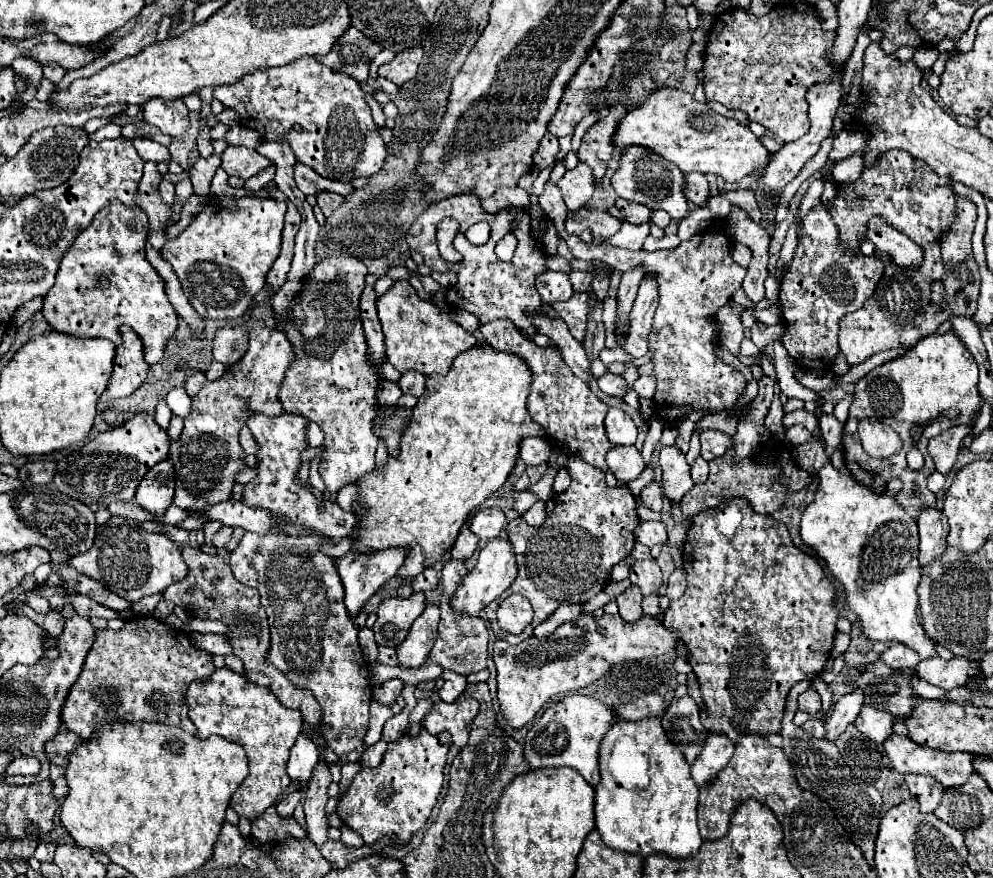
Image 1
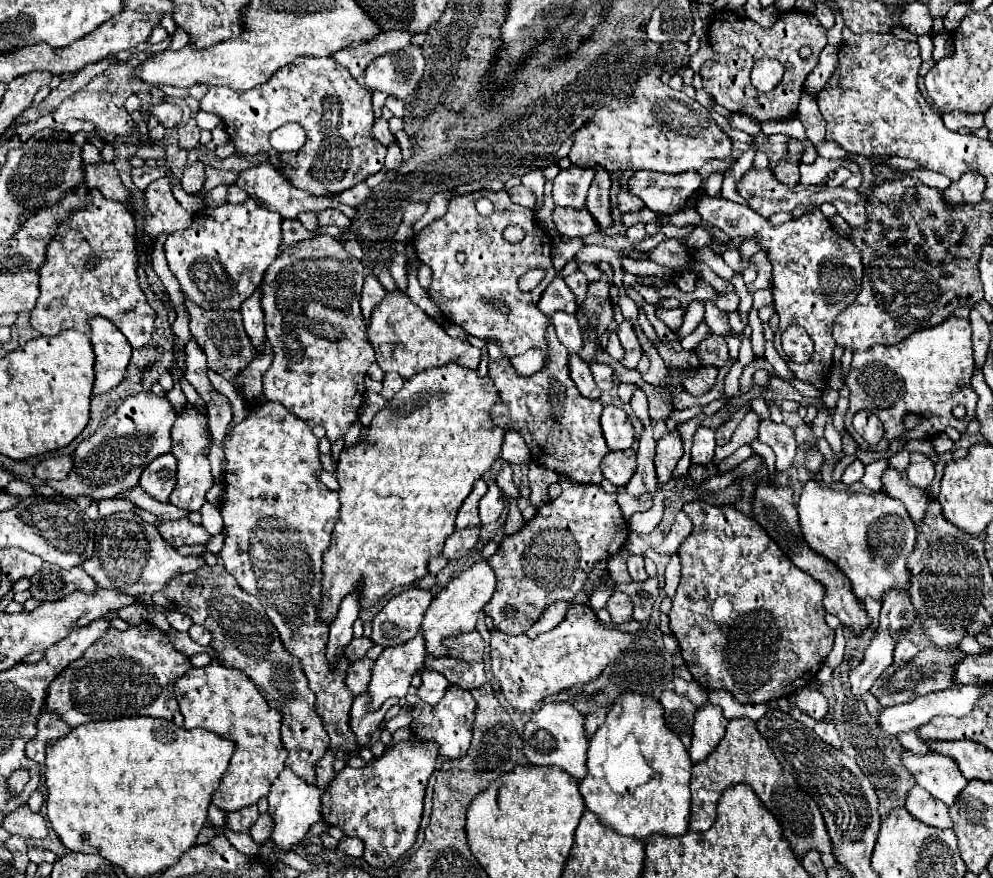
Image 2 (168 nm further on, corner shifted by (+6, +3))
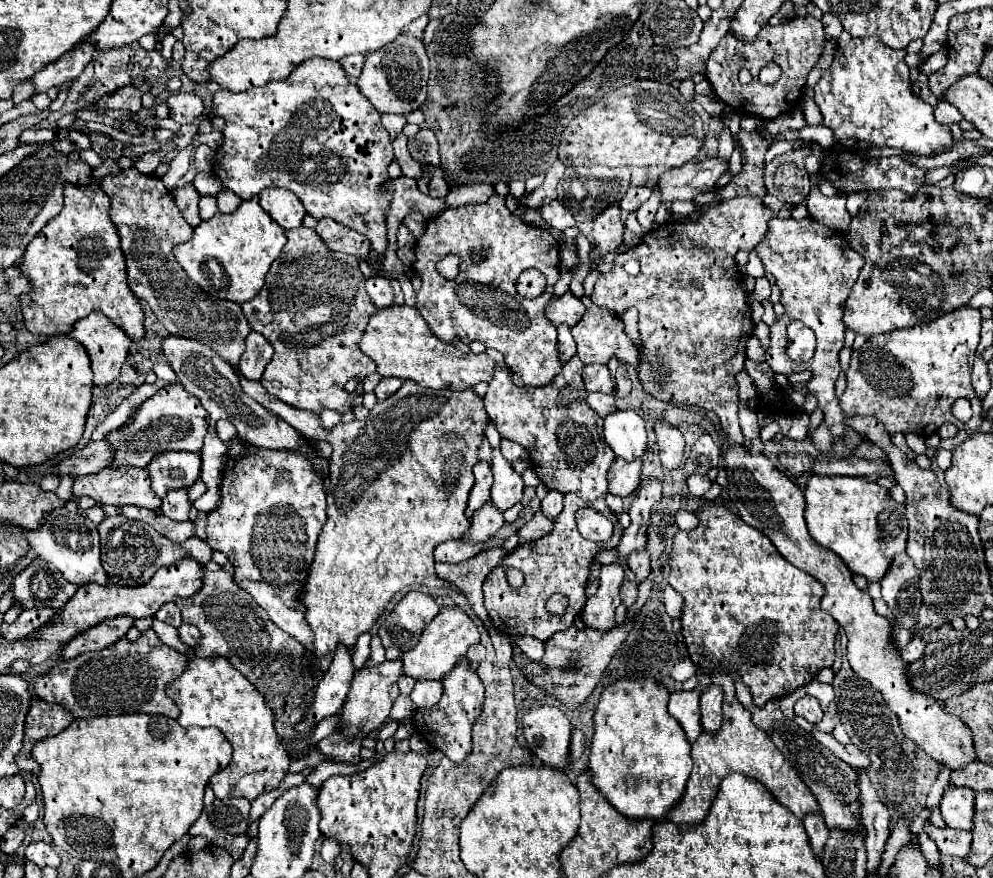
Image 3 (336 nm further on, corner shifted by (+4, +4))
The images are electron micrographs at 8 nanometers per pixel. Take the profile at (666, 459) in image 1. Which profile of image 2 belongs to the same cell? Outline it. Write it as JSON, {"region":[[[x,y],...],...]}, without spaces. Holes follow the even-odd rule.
{"region":[[[669,432],[657,442],[655,468],[657,468],[659,484],[665,484],[671,480],[673,470],[677,462],[681,460],[681,456],[683,456],[683,446],[681,446],[681,438],[677,432]]]}

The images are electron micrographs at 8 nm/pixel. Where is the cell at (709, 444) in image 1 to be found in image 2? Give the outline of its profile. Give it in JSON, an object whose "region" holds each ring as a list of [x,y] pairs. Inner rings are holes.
{"region":[[[699,428],[695,432],[693,448],[691,448],[691,462],[707,464],[713,460],[715,454],[715,432],[711,428]]]}

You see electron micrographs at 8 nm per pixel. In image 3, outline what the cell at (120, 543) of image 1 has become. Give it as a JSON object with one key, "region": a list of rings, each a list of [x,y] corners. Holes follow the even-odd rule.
{"region":[[[123,515],[105,517],[103,523],[99,523],[99,535],[101,535],[101,563],[111,583],[115,585],[129,585],[129,587],[143,585],[155,575],[155,571],[159,571],[161,567],[169,567],[185,557],[195,557],[205,565],[211,561],[213,553],[207,541],[201,541],[199,537],[191,537],[191,541],[183,541],[183,545],[179,545],[155,533],[155,529],[151,529],[143,521],[127,519]]]}

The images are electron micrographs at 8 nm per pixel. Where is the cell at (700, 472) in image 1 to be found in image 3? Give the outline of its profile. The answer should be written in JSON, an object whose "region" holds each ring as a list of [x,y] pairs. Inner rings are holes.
{"region":[[[691,475],[687,479],[687,485],[689,485],[689,493],[695,495],[695,497],[701,497],[709,487],[711,487],[711,481],[707,475]]]}

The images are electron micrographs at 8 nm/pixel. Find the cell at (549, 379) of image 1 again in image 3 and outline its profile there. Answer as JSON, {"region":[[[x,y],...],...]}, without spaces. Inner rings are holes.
{"region":[[[571,357],[571,361],[563,365],[561,373],[545,387],[511,385],[507,371],[507,365],[497,365],[495,377],[483,399],[487,415],[495,421],[499,435],[529,451],[529,459],[533,461],[531,465],[547,489],[563,495],[575,493],[587,501],[605,497],[609,493],[607,471],[615,453],[603,439],[603,419],[585,401],[587,391],[581,379],[583,363],[579,357]]]}

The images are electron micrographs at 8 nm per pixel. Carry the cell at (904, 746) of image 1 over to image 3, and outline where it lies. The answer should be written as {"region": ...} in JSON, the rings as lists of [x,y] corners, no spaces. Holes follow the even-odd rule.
{"region":[[[949,787],[941,799],[941,815],[947,827],[971,831],[973,825],[973,811],[975,811],[975,793],[967,787]]]}

